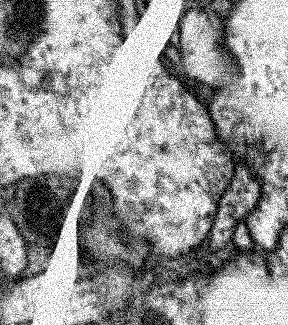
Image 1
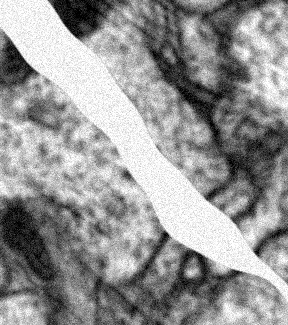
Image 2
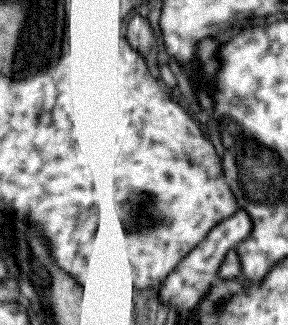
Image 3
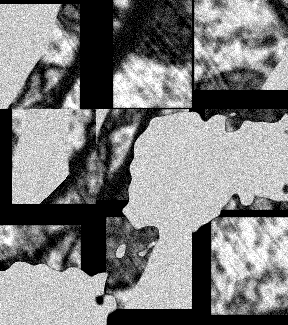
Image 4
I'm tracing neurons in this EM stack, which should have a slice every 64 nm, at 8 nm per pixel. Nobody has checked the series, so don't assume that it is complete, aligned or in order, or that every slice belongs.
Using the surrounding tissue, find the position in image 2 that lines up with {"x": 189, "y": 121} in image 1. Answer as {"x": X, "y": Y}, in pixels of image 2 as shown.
{"x": 186, "y": 129}

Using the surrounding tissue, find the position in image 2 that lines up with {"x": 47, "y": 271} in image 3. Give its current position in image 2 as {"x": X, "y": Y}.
{"x": 56, "y": 266}

